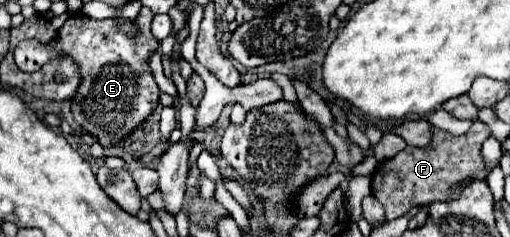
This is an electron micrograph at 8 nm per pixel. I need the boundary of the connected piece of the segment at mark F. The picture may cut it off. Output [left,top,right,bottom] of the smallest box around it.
[371,122,491,220]

